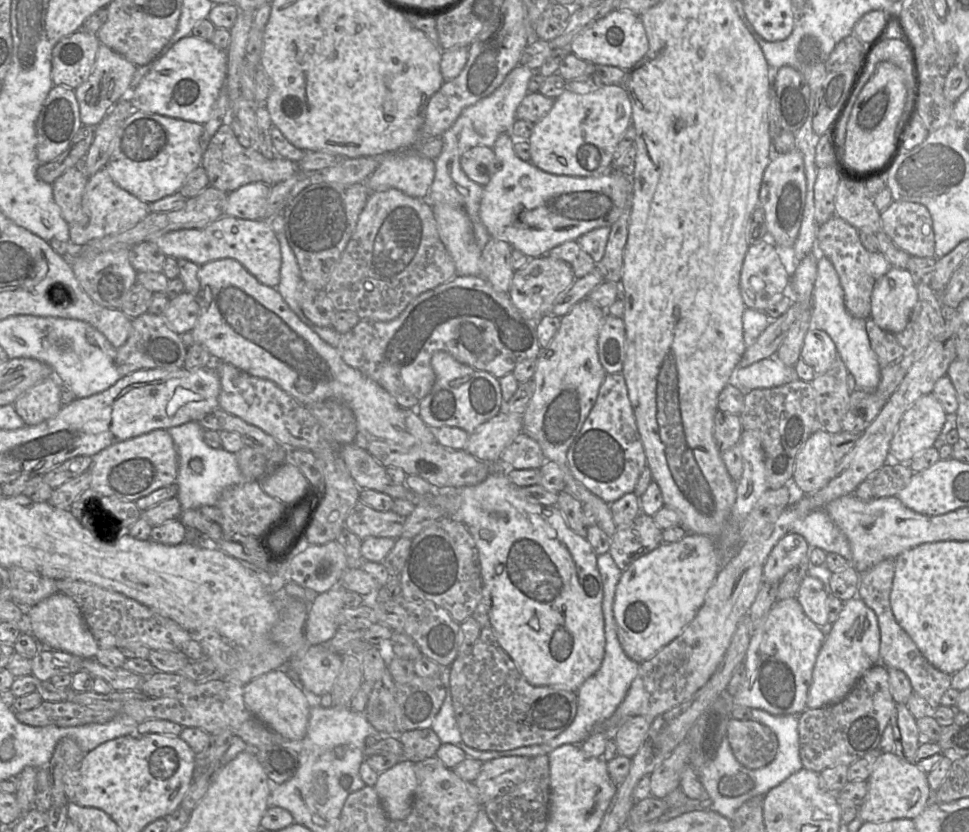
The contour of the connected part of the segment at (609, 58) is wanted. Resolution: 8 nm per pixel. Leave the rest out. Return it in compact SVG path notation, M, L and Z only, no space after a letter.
M614 10L578 34L568 50L577 58L594 65L613 66L628 71L648 52L649 42L639 16L630 11Z

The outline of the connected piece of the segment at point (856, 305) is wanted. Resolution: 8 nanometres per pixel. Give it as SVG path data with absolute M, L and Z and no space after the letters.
M833 215L819 227L817 248L820 254L833 264L844 290L844 301L848 312L860 319L868 319L871 315L871 295L878 279L885 275L892 265L879 251L870 252L862 245L859 231L847 221Z

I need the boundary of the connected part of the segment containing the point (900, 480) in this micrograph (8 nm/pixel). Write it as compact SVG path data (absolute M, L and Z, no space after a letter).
M890 453L886 464L870 477L875 498L897 496L909 484L913 474L907 463L901 463Z

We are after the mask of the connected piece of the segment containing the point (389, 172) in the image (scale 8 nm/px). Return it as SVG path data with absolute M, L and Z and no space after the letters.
M399 150L388 153L383 157L382 163L367 178L365 184L371 193L395 188L410 197L425 199L434 181L434 177L435 160L422 157L412 150Z

